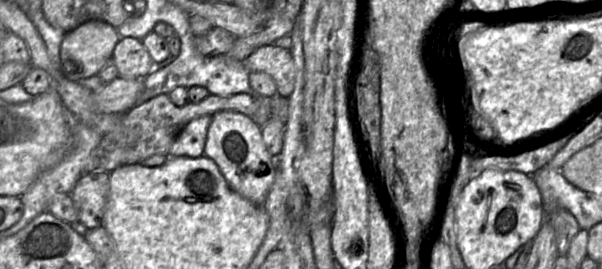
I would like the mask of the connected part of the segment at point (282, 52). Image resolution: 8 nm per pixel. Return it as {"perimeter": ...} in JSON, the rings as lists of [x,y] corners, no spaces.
{"perimeter":[[[270,44],[256,49],[244,64],[249,72],[265,72],[274,80],[277,94],[289,98],[295,84],[295,64],[290,50]]]}

